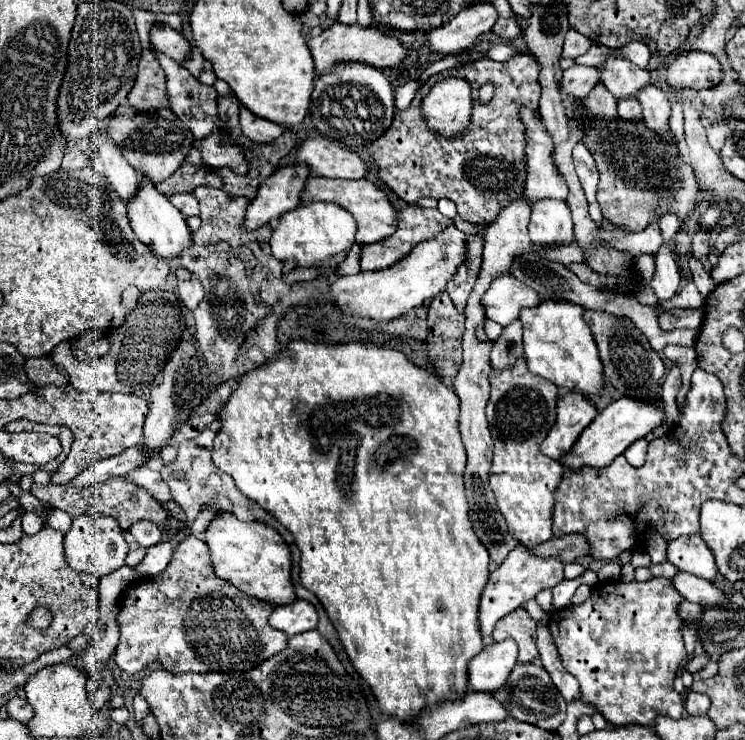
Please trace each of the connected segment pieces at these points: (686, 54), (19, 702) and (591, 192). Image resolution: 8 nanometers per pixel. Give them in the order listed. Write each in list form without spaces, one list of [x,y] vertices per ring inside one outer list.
[[[682,51],[668,67],[668,85],[674,89],[712,89],[722,83],[718,59],[702,51]]]
[[[12,697],[12,699],[6,703],[6,711],[8,711],[8,715],[10,715],[12,719],[22,721],[22,723],[26,723],[26,719],[32,719],[32,715],[34,715],[32,707],[28,705],[28,701],[26,701],[24,697]]]
[[[578,143],[574,147],[572,157],[574,157],[574,167],[576,167],[576,173],[578,173],[578,179],[582,183],[582,189],[586,193],[586,199],[588,199],[590,217],[594,221],[602,221],[602,213],[600,213],[600,207],[596,203],[596,185],[598,185],[598,169],[596,169],[596,163],[594,163],[592,155],[588,153],[588,149],[582,143]]]

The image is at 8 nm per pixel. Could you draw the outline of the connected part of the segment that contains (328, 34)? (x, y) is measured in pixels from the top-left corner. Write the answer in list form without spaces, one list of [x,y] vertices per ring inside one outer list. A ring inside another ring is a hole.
[[[336,23],[330,29],[322,31],[318,37],[308,39],[308,45],[310,45],[312,57],[314,57],[314,63],[316,63],[316,75],[322,75],[322,73],[332,71],[332,67],[338,61],[362,61],[362,63],[374,65],[378,69],[384,69],[384,67],[400,65],[408,57],[408,49],[398,39],[382,33],[374,25],[362,27],[358,23],[354,23],[354,25]]]

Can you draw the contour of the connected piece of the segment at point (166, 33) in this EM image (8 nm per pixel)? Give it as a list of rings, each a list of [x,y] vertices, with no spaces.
[[[154,21],[152,29],[150,29],[150,47],[154,51],[162,51],[164,55],[182,63],[190,55],[192,45],[178,31],[174,31],[170,25]]]

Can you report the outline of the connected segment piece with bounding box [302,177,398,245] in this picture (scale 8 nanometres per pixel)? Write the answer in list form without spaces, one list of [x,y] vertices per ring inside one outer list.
[[[308,177],[306,189],[302,193],[302,203],[314,203],[314,201],[328,201],[344,207],[350,211],[358,221],[358,243],[376,243],[388,235],[392,235],[398,229],[398,211],[386,197],[386,193],[372,181],[344,181],[344,179],[328,179],[328,177]]]

